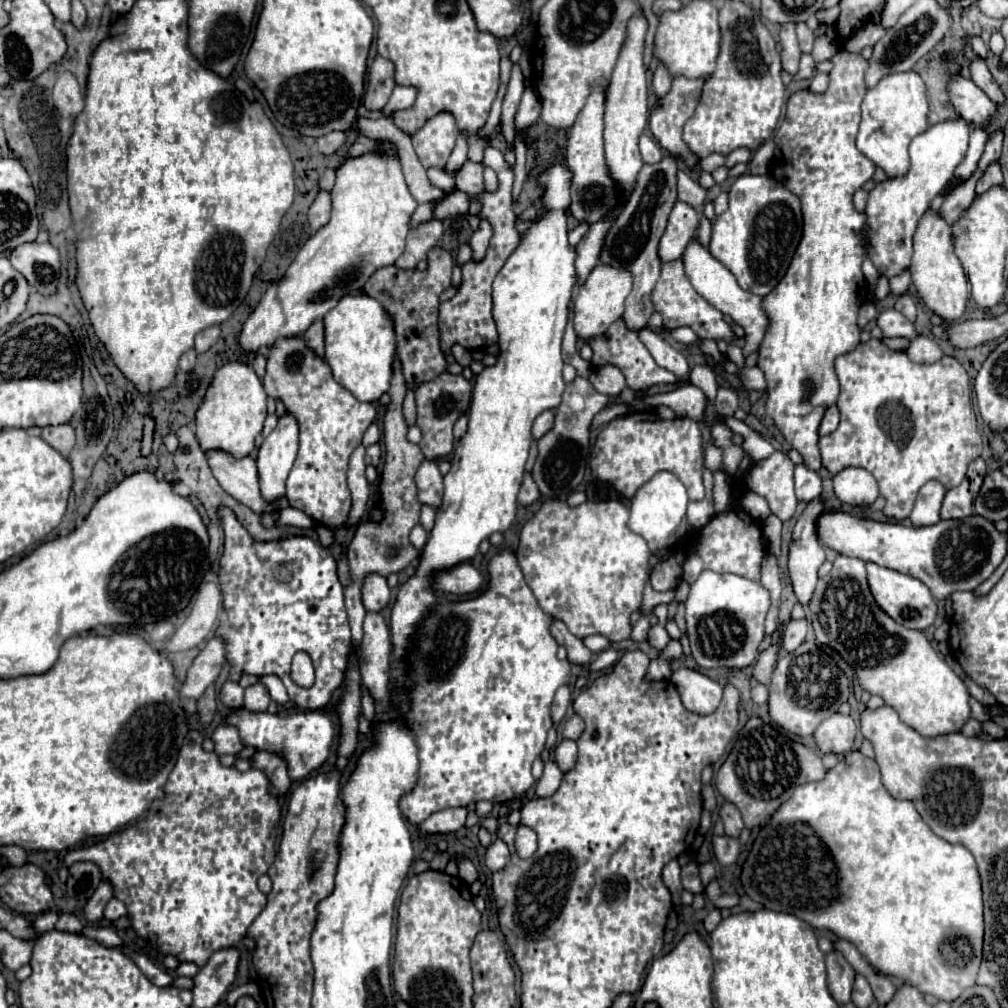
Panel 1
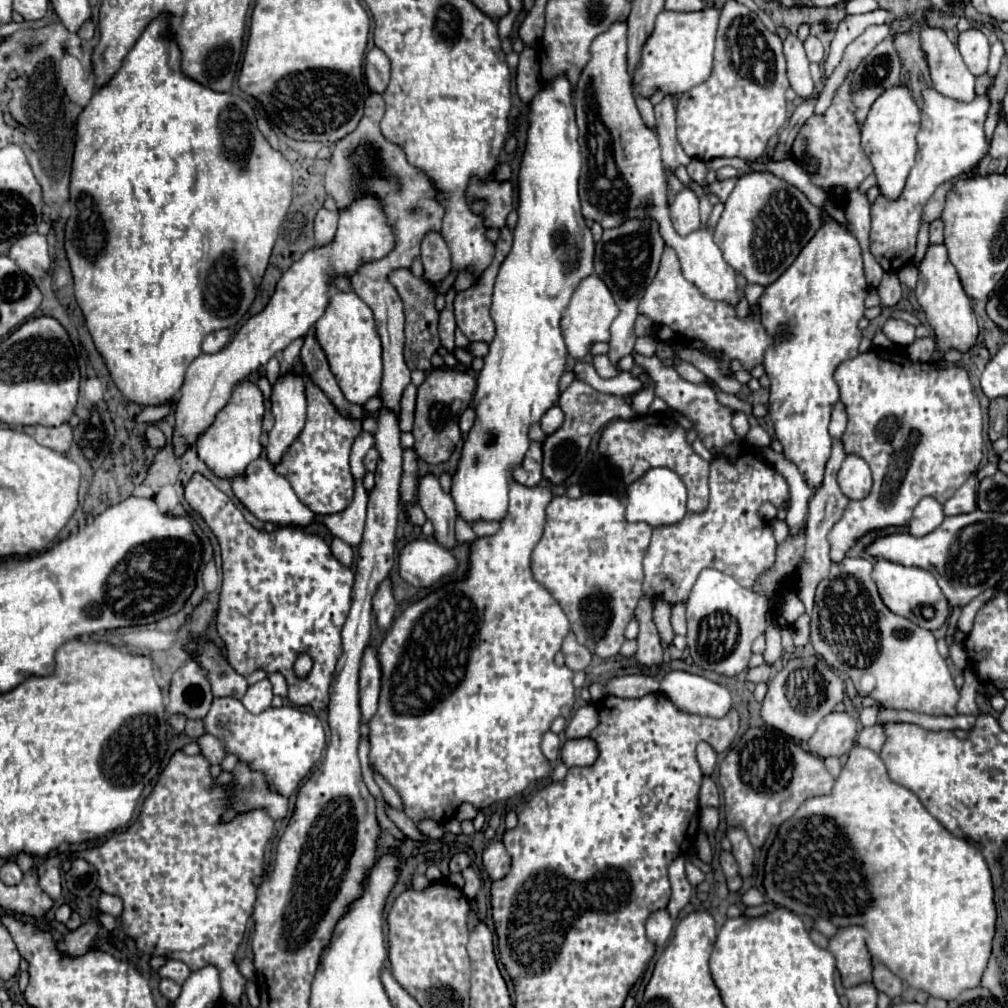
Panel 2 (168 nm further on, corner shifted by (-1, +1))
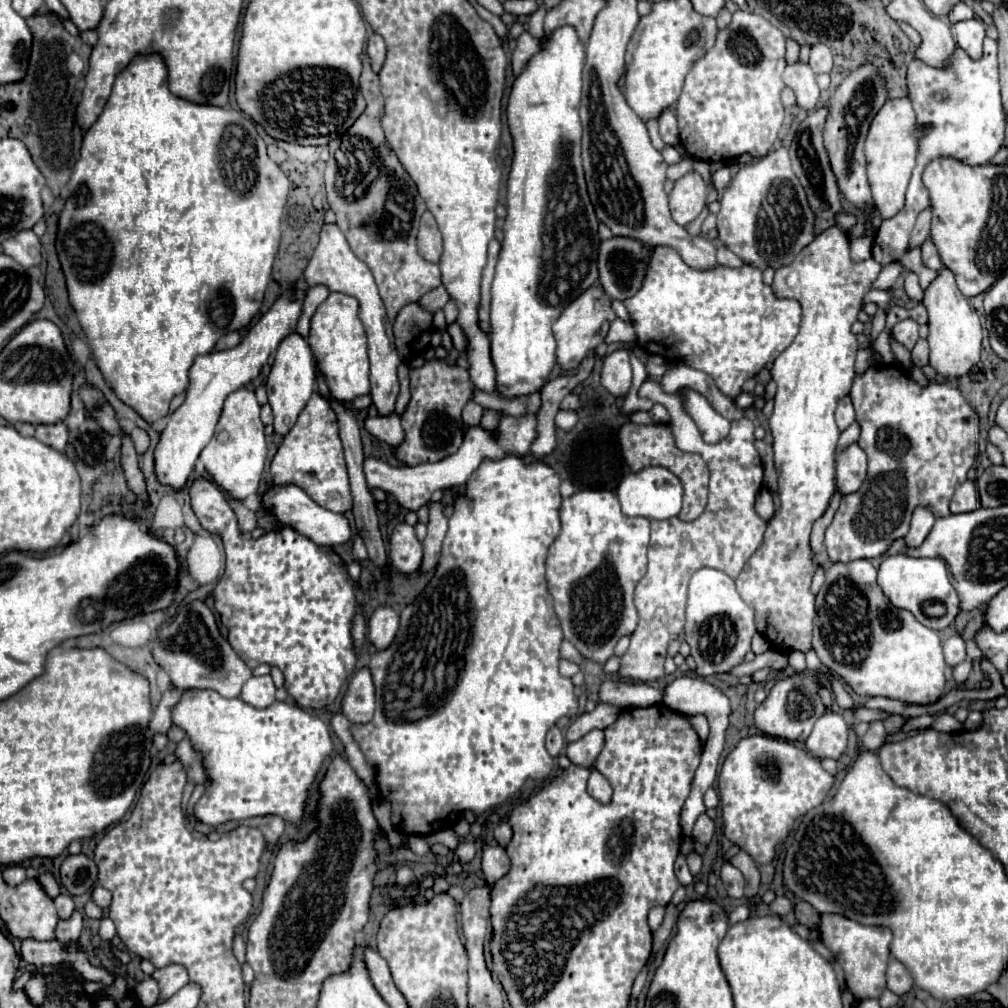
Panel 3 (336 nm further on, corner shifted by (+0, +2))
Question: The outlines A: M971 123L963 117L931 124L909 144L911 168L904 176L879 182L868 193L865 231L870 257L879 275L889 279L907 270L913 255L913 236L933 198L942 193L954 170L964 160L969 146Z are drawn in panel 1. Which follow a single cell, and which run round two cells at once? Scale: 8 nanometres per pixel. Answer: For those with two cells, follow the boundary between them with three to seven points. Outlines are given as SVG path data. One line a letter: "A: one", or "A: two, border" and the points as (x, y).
A: one

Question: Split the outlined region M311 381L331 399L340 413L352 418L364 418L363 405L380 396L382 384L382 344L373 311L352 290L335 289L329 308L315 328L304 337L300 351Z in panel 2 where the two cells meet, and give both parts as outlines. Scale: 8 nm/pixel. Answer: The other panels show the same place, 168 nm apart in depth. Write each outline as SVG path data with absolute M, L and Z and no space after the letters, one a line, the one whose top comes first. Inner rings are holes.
M335 289L330 296L329 308L321 320L317 321L313 332L347 401L363 406L372 397L380 396L382 344L373 311L365 301L352 290Z
M313 331L304 337L304 343L300 351L300 362L305 365L311 381L325 392L325 395L331 399L340 413L352 418L364 418L363 406L350 403L343 396L337 380L330 371L327 356L325 356Z

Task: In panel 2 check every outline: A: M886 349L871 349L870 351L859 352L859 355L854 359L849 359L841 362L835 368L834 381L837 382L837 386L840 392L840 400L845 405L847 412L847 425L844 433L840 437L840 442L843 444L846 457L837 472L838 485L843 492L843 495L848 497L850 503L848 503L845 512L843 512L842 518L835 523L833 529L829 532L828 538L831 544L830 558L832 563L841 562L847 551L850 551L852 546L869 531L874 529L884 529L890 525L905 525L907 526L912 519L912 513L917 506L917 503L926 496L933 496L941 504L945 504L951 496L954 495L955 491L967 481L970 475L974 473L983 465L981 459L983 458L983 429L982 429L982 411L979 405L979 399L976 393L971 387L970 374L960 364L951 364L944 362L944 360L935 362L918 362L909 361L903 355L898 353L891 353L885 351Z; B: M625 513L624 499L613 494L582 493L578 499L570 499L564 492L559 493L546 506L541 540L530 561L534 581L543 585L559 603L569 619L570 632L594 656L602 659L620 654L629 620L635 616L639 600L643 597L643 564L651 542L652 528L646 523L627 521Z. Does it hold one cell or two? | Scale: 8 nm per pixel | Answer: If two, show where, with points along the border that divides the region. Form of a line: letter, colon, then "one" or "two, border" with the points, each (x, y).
A: two, border (846, 455), (859, 456), (868, 465), (872, 478), (868, 494), (862, 499), (850, 500)
B: one

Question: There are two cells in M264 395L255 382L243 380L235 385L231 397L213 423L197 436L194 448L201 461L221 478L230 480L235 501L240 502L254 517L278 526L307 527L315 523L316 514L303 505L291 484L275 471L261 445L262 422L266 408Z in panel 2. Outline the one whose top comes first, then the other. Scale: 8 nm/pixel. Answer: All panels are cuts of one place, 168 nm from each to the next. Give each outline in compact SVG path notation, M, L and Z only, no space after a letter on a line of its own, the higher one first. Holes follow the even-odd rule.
M243 380L235 385L231 397L221 411L217 412L213 423L197 436L194 448L201 461L221 478L230 480L240 475L255 459L264 455L261 445L262 422L266 408L264 395L255 382Z
M265 454L251 462L243 473L232 477L230 485L235 501L243 504L254 517L261 521L270 521L277 527L299 526L304 529L315 523L316 514L299 501L289 481L275 471L275 466L271 465Z

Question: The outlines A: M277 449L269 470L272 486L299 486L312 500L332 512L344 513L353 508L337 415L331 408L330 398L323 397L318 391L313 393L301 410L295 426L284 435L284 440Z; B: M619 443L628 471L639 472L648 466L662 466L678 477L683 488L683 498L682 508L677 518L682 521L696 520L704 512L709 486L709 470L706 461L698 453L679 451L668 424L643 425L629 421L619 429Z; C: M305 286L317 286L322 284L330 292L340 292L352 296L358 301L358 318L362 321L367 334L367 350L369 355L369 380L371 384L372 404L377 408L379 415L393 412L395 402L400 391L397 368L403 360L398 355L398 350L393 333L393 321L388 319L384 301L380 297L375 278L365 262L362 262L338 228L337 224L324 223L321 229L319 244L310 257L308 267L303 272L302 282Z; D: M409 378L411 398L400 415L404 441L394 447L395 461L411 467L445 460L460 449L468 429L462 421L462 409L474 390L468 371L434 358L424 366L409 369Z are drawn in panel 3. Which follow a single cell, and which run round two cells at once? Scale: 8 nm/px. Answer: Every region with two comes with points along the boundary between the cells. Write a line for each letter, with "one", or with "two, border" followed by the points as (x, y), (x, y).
A: one
B: one
C: one
D: one

